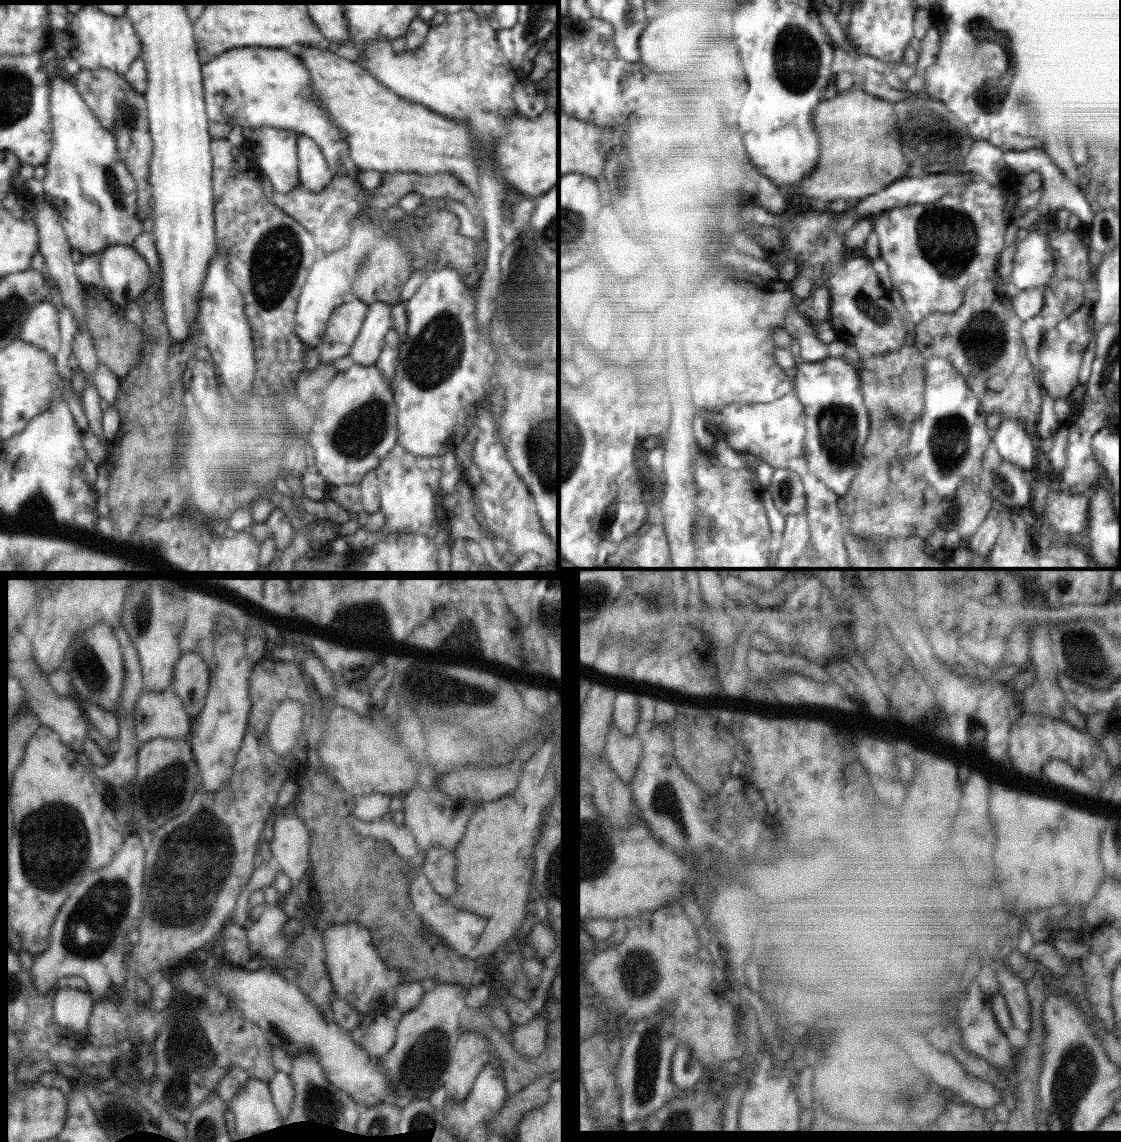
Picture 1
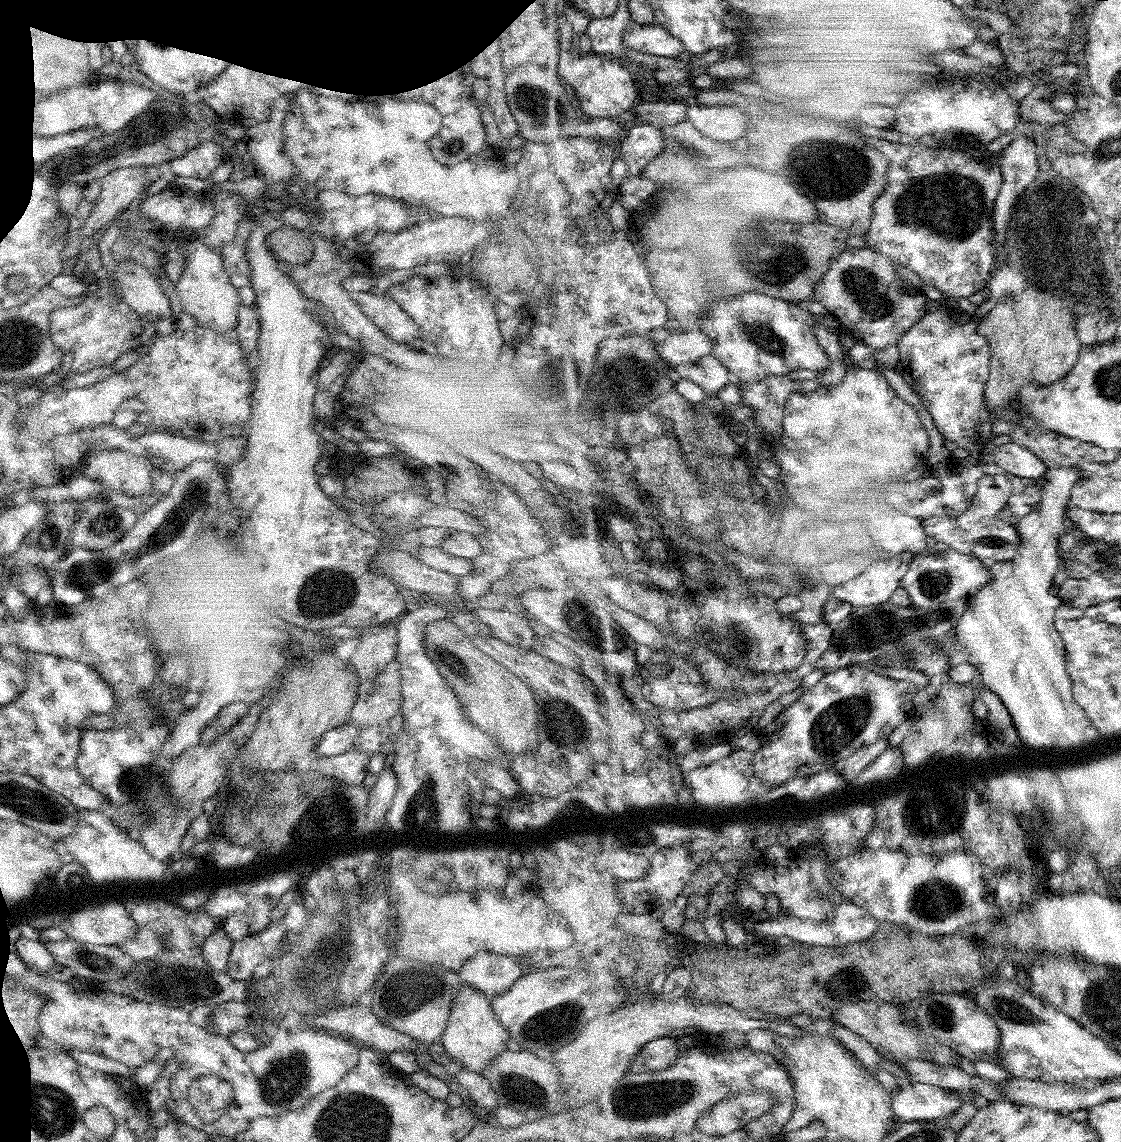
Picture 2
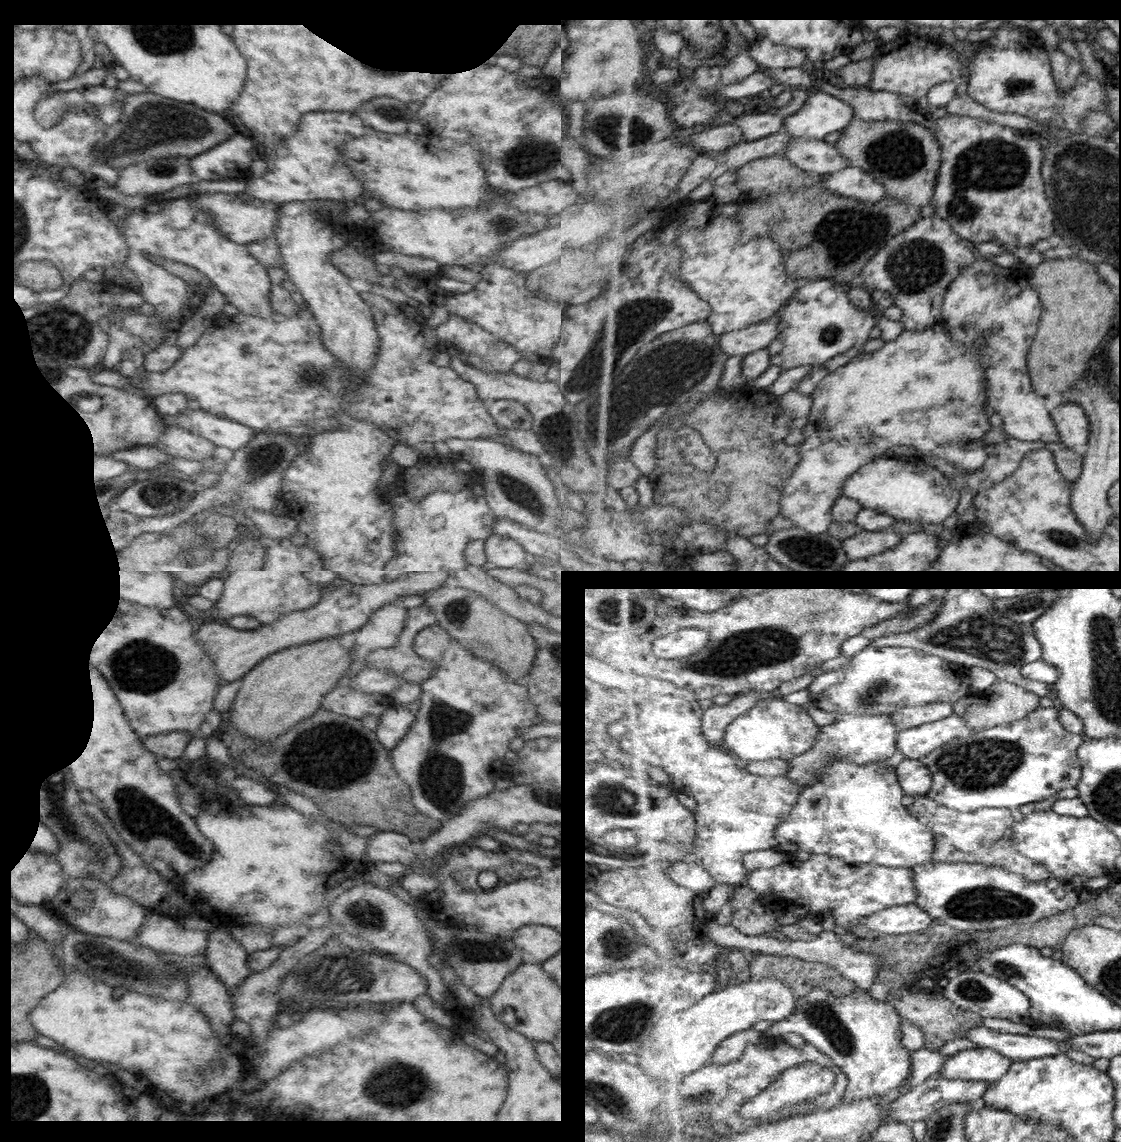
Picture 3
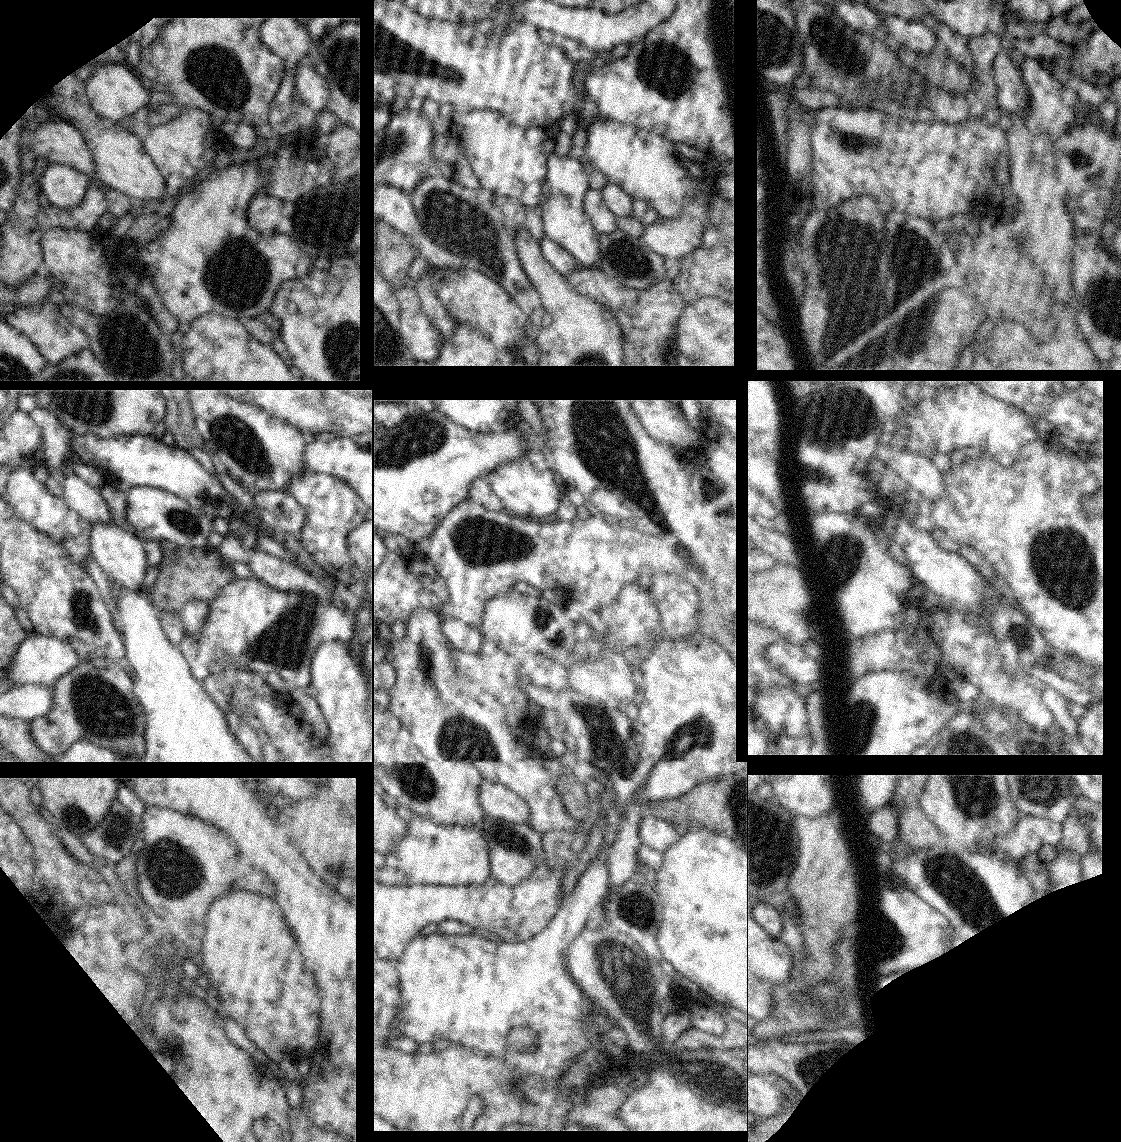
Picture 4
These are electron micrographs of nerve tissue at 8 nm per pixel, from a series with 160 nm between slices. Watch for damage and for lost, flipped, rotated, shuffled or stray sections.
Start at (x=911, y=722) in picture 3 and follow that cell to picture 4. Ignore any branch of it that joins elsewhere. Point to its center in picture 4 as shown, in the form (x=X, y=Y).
(x=440, y=320)

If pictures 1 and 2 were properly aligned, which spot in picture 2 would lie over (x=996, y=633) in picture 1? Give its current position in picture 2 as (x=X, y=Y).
(x=541, y=174)

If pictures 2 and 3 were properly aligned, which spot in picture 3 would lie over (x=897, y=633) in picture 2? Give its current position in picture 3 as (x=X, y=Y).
(x=949, y=621)

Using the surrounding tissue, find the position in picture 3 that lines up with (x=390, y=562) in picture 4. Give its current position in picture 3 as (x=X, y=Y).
(x=807, y=872)

